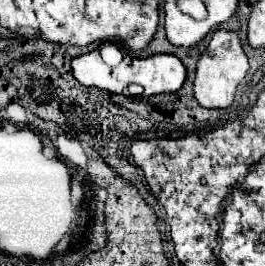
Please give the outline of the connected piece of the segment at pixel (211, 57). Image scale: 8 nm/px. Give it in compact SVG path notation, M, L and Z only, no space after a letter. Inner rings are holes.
M217 30L205 52L201 54L199 62L197 62L197 72L195 72L195 80L193 80L193 96L197 100L199 106L203 108L227 108L233 102L233 94L237 90L237 86L241 84L241 80L245 78L249 70L249 62L247 56L241 48L239 36L235 32L227 32L227 30Z

